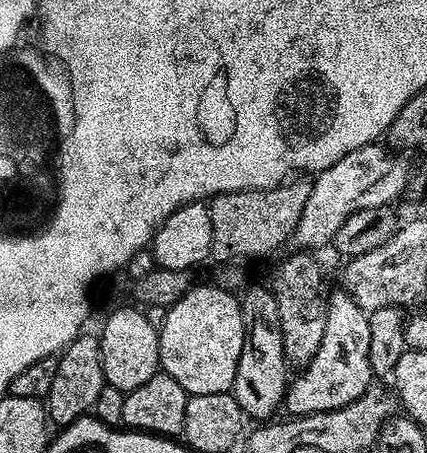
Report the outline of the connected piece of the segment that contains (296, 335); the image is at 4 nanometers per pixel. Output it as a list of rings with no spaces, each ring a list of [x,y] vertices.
[[[300,250],[284,259],[274,272],[270,289],[278,300],[278,316],[282,325],[283,352],[289,365],[303,368],[314,358],[321,346],[328,315],[328,296],[330,293],[319,264],[311,253]]]

